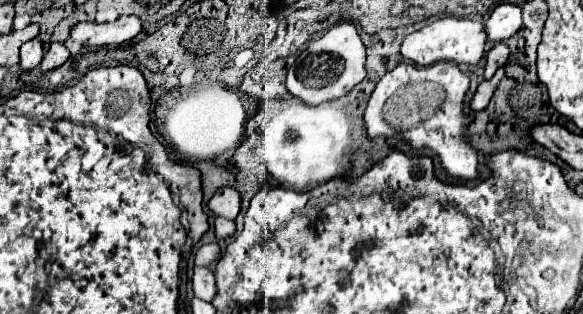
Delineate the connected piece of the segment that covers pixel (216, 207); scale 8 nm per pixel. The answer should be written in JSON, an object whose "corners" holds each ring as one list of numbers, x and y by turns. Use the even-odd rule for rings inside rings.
{"corners":[[221,188,217,190,211,200,209,200,209,210,215,216,223,216,227,220,235,220,239,210,241,210,241,200,239,200,239,192,235,188]]}

